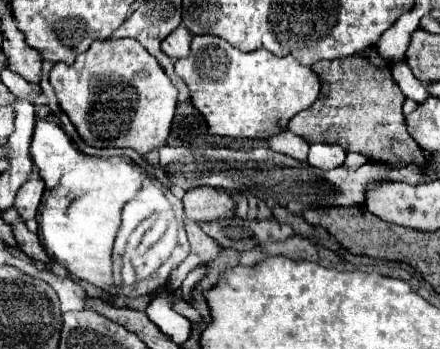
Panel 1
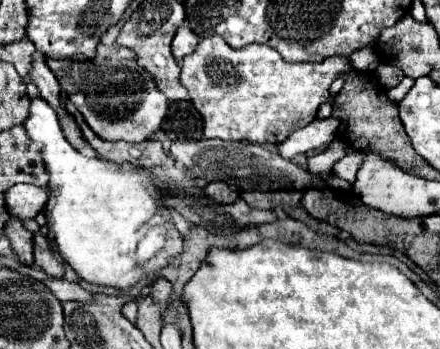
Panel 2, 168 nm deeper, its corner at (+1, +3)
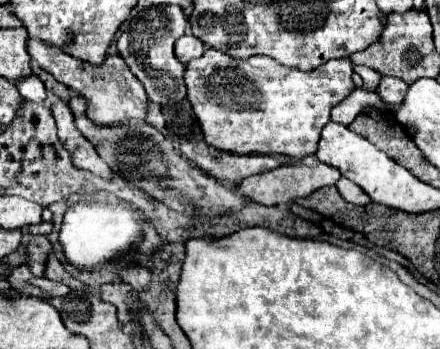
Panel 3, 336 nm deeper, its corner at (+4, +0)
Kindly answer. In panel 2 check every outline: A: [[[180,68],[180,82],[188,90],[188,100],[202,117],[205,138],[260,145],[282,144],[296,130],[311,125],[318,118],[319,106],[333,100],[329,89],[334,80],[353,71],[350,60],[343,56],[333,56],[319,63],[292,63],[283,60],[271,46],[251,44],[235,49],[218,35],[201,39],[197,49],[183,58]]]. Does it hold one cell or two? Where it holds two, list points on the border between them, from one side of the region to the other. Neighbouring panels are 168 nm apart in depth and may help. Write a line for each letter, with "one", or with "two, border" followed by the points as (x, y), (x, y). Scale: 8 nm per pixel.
A: one

